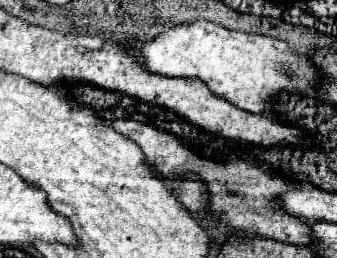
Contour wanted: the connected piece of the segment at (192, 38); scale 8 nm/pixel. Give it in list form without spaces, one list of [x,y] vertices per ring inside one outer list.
[[[208,20],[166,26],[154,40],[128,38],[124,44],[136,52],[140,64],[148,72],[176,78],[200,78],[216,96],[254,114],[270,110],[268,102],[280,90],[296,88],[308,92],[318,80],[318,70],[308,58],[290,50],[286,42],[272,36],[228,30]]]

